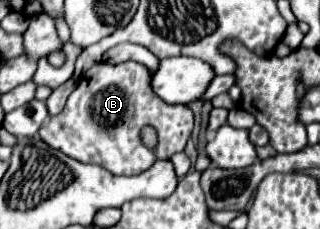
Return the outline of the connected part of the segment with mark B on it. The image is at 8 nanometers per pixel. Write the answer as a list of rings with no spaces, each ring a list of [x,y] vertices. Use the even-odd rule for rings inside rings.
[[[99,62],[89,68],[77,88],[71,92],[61,114],[51,116],[39,130],[39,136],[55,150],[85,162],[99,164],[111,174],[141,174],[153,162],[169,160],[175,152],[183,152],[193,132],[193,112],[183,104],[163,102],[151,88],[151,72],[139,62],[109,64]],[[151,124],[159,134],[157,150],[149,150],[139,140],[139,130]]]

